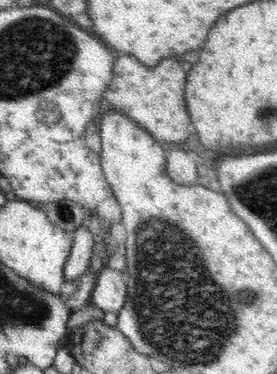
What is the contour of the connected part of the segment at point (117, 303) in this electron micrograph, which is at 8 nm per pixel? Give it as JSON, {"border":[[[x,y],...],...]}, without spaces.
{"border":[[[103,267],[97,273],[97,283],[90,295],[92,306],[104,312],[118,314],[127,303],[128,287],[124,283],[124,273]]]}

